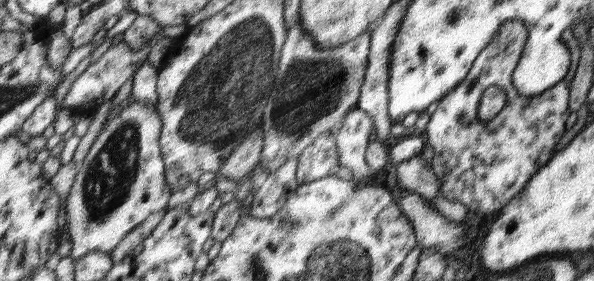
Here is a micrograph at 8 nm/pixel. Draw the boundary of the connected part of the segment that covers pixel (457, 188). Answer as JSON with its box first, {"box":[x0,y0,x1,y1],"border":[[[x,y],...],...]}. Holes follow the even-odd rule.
{"box":[423,20,578,216],"border":[[[522,20],[506,21],[492,42],[480,51],[464,80],[438,101],[423,137],[434,149],[431,169],[440,183],[439,194],[467,206],[482,216],[501,210],[524,190],[526,183],[548,164],[552,150],[564,134],[568,118],[570,80],[578,66],[578,42],[570,28],[561,36],[569,48],[571,65],[565,77],[537,95],[522,96],[513,85],[513,71],[521,59],[528,38]],[[489,86],[501,86],[506,93],[505,108],[488,122],[480,120],[478,104]]]}

